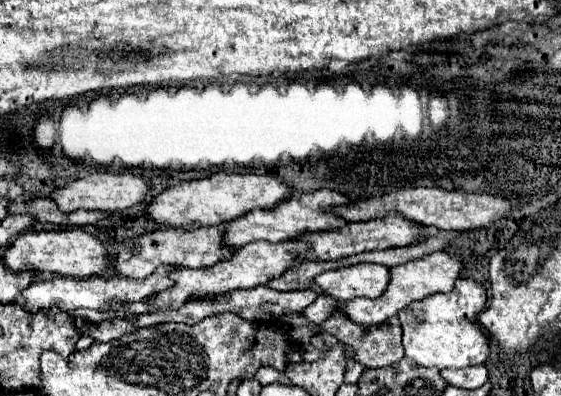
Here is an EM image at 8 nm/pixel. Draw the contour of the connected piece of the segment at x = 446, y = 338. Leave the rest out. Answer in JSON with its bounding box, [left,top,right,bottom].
[398,278,490,368]

